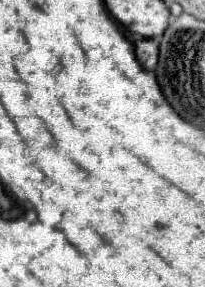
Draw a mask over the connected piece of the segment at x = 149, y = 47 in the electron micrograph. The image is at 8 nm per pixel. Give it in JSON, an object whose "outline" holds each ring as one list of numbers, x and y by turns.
{"outline":[[137,40,135,42,135,54,139,64,143,66,143,70,155,70,157,66,157,40]]}

